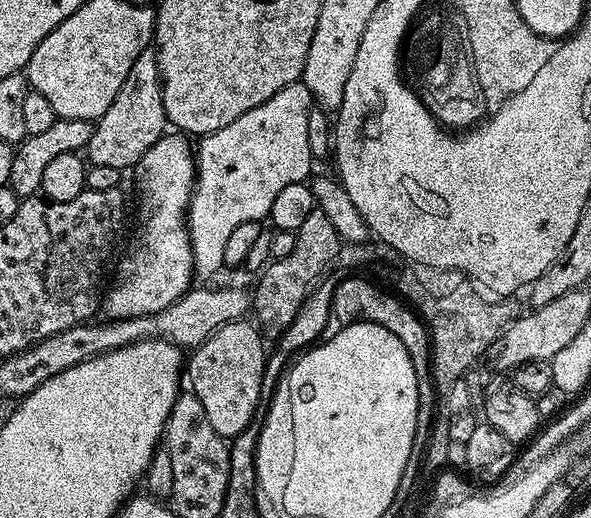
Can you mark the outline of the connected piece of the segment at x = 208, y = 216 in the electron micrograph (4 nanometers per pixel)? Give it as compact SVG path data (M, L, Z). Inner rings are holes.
M297 82L278 90L278 94L274 94L274 98L266 98L266 102L262 102L262 106L254 106L254 110L246 110L246 114L242 114L242 118L234 118L234 122L230 122L230 126L222 126L222 130L211 132L209 136L205 136L199 141L200 148L198 144L198 151L195 153L198 165L196 187L192 190L192 201L188 204L188 233L190 234L190 246L192 247L192 270L199 279L200 276L204 279L201 281L211 281L208 279L211 276L218 275L220 268L225 267L226 241L229 240L230 234L234 234L234 230L238 230L238 226L242 226L242 222L263 221L267 217L270 206L274 206L274 198L278 198L279 192L284 187L291 184L305 183L313 175L312 163L314 163L314 157L311 154L308 133L309 117L313 107L314 103L310 90L307 89L304 83Z

